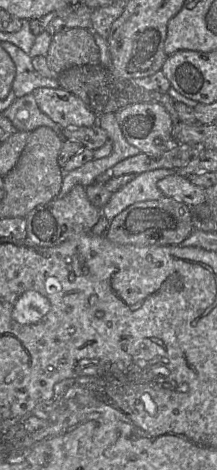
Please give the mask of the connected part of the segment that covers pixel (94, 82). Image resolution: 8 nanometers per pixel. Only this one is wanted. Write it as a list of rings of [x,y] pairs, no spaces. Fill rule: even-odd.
[[[97,64],[78,65],[59,74],[60,88],[78,97],[95,114],[115,113],[119,109],[136,103],[160,103],[170,114],[173,123],[179,122],[175,101],[167,94],[147,91],[133,85],[130,80],[116,77],[108,67]]]

